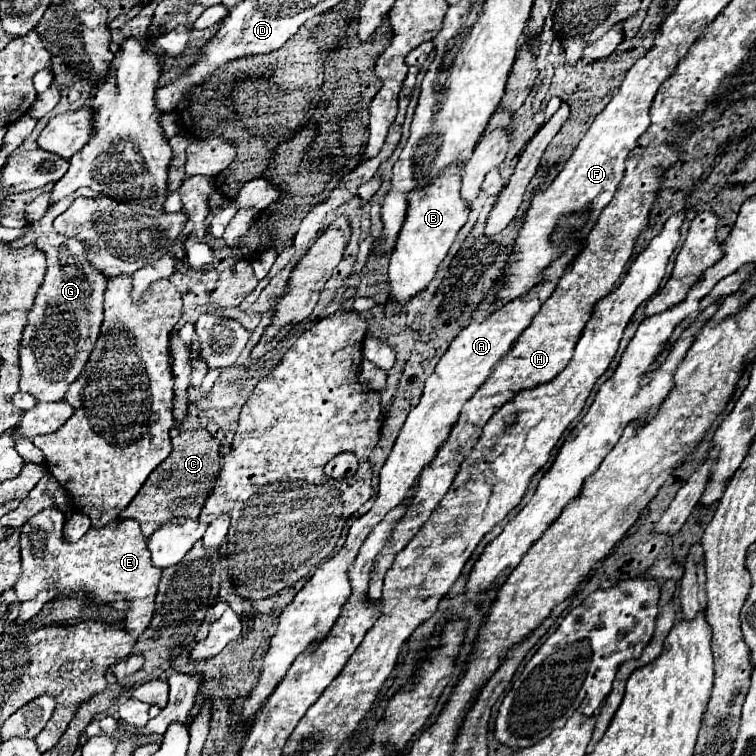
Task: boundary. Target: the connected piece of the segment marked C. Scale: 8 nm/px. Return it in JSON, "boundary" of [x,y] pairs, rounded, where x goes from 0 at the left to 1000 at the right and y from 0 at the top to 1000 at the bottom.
{"boundary":[[[275,569],[241,571],[228,579],[228,590],[230,595],[220,611],[214,611],[214,616],[198,627],[183,659],[177,659],[159,680],[160,685],[185,690],[193,712],[198,712],[201,704],[214,693],[241,693],[246,688],[259,688],[291,622],[291,585]]]}

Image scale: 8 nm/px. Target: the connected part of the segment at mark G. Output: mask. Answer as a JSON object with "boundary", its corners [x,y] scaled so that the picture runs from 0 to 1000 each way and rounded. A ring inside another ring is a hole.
{"boundary":[[[106,249],[93,259],[69,270],[61,283],[48,291],[37,294],[29,302],[29,312],[13,320],[13,328],[32,328],[48,325],[58,333],[63,344],[58,373],[45,394],[42,410],[37,415],[37,426],[29,439],[26,452],[26,516],[42,521],[48,529],[58,532],[77,532],[85,526],[90,511],[103,500],[116,479],[116,471],[127,455],[132,431],[135,431],[135,394],[140,381],[140,368],[132,357],[124,357],[116,344],[116,331],[111,320],[101,315],[87,315],[77,310],[69,299],[71,288],[79,286],[93,275],[101,259],[111,262],[132,262],[135,254]]]}

